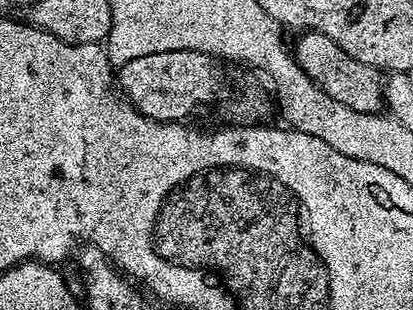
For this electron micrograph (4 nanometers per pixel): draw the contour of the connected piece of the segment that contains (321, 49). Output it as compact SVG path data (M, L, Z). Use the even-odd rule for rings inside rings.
M307 32L302 36L304 38L293 46L295 60L323 93L333 100L353 108L353 112L377 114L384 109L385 82L379 70L351 58L327 35ZM379 77L381 78L379 79Z

